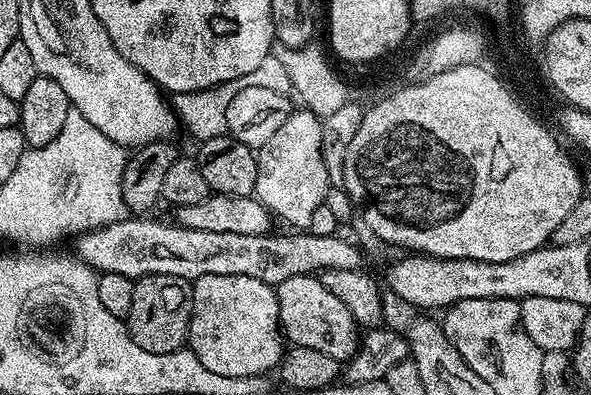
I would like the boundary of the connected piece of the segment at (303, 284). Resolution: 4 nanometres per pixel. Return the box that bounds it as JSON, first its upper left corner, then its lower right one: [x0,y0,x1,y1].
[275,273,362,363]

